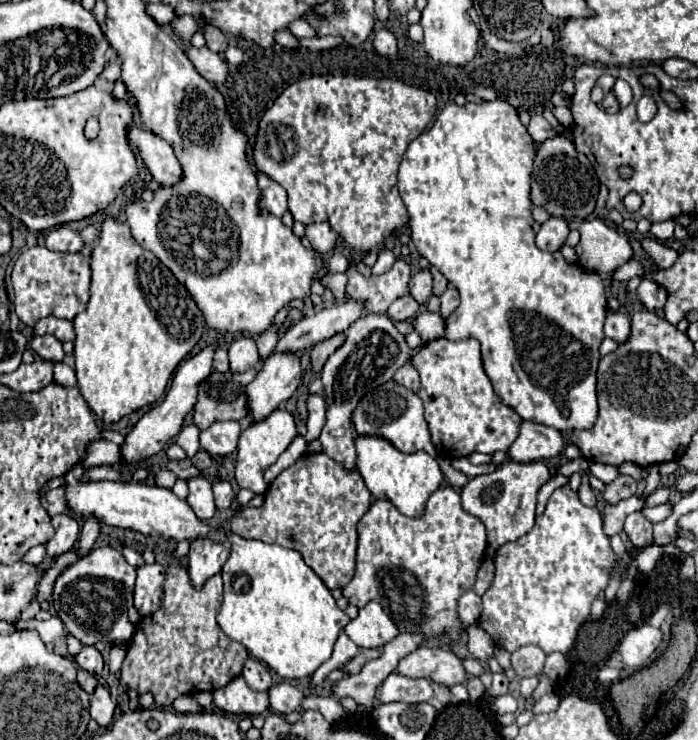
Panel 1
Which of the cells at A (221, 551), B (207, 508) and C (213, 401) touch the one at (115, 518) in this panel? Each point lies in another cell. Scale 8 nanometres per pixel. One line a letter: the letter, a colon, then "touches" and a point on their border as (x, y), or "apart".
A: touches (210, 537)
B: touches (193, 510)
C: apart

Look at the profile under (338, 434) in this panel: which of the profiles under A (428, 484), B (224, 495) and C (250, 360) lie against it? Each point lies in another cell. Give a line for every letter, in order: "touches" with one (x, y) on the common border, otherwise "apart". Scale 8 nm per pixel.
A: touches (355, 450)
B: apart
C: apart

